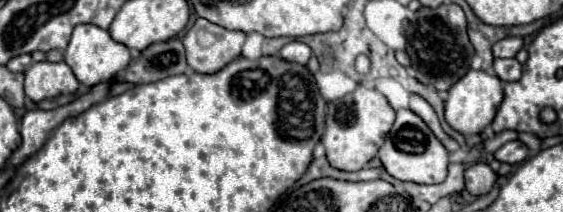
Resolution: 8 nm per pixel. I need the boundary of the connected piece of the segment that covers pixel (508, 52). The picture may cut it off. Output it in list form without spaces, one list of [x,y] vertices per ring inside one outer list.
[[[504,38],[492,46],[492,54],[494,58],[514,58],[522,46],[524,46],[522,38]]]

